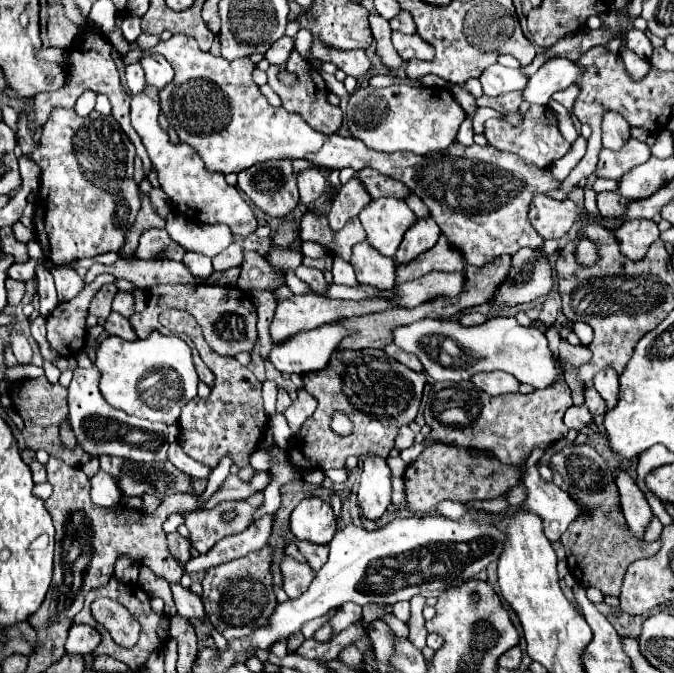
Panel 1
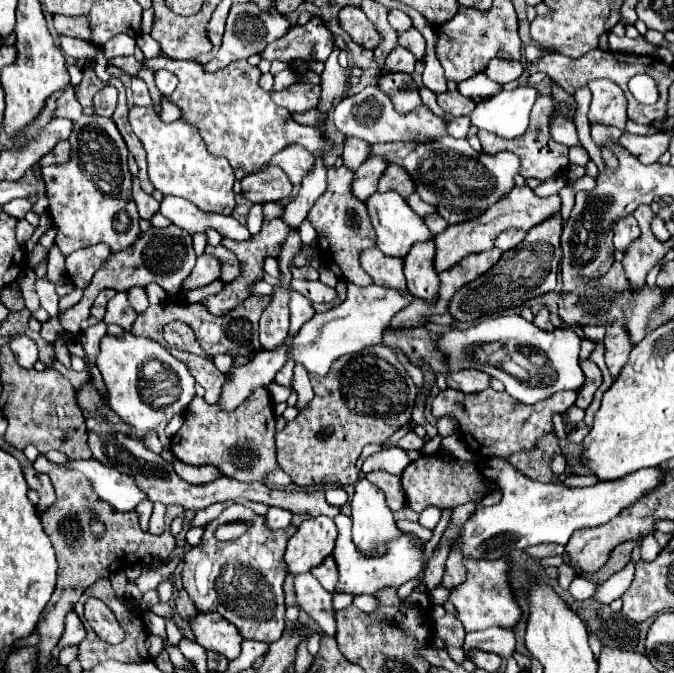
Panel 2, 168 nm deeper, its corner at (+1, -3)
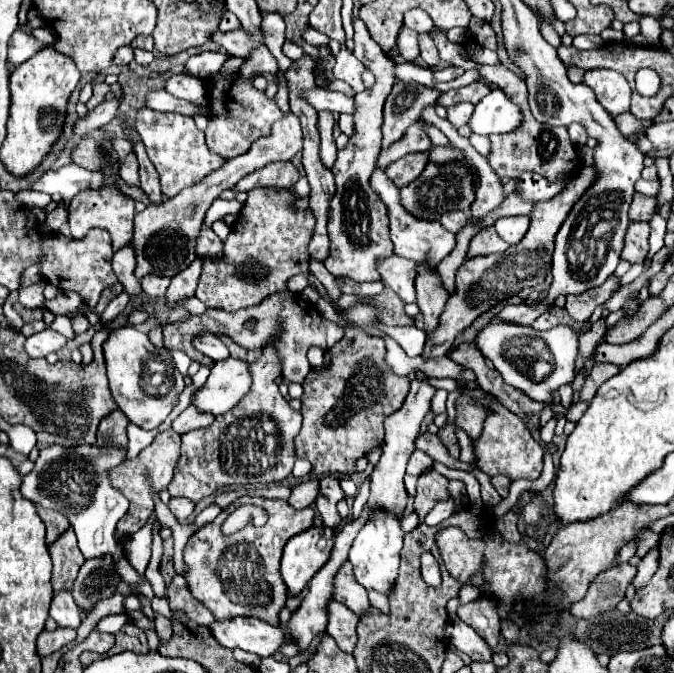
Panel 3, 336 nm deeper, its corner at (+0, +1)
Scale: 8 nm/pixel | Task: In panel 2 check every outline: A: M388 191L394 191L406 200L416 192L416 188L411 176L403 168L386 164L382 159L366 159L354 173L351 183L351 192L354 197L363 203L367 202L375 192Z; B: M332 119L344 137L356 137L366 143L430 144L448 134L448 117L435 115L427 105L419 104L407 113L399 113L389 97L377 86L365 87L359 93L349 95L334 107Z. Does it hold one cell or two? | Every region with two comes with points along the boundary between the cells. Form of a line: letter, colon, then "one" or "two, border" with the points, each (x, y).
A: two, border (386, 164), (377, 180), (377, 191)
B: one

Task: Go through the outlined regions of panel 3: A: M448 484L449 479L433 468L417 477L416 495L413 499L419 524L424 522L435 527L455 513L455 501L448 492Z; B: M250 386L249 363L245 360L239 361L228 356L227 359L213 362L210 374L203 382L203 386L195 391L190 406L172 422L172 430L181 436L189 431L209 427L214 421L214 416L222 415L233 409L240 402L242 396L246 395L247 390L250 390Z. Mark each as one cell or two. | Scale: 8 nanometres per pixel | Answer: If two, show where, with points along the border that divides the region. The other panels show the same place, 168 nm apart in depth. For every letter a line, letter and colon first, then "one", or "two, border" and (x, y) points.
A: two, border (450, 498), (439, 501), (426, 514), (423, 521)
B: two, border (191, 404), (201, 412), (209, 412), (214, 415)

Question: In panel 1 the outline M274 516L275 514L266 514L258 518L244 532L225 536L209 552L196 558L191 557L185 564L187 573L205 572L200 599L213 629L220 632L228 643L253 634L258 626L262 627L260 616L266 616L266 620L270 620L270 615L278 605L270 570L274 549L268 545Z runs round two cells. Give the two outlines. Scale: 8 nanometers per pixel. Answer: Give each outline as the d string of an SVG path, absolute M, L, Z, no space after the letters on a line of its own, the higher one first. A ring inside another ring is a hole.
M266 514L253 521L253 524L246 528L244 532L234 534L234 536L225 536L206 554L201 554L196 558L191 557L185 564L186 572L205 572L211 566L218 566L234 558L240 558L250 552L262 549L262 547L268 545L272 535L274 516L275 514Z
M266 545L246 556L234 558L218 566L211 566L205 571L201 582L200 599L214 626L213 629L220 632L228 643L239 638L247 638L258 630L258 626L262 627L260 616L266 616L266 620L270 620L270 615L275 612L278 600L272 581L272 570L270 570L273 551L273 548Z

